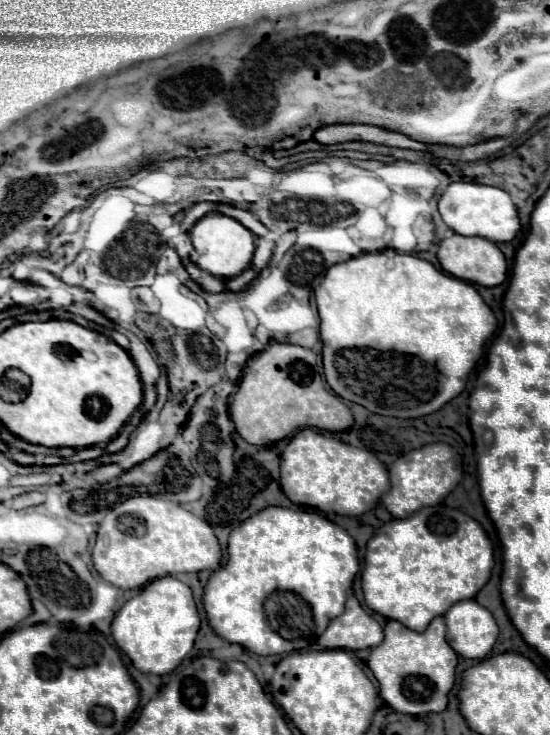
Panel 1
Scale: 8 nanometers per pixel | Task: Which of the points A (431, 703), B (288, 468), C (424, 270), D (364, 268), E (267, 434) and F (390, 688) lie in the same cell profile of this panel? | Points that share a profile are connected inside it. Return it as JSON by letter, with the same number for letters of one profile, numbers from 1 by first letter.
{"A":1,"B":2,"C":3,"D":3,"E":4,"F":1}

